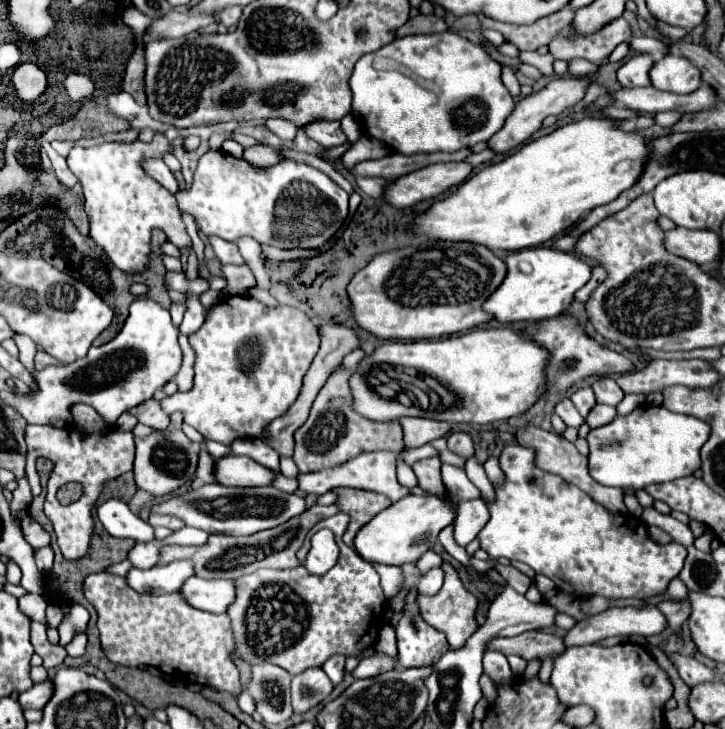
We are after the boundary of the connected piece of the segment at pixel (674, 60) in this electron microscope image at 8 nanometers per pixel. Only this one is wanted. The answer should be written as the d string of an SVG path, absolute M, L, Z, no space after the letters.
M674 51L666 53L652 65L650 79L656 89L668 93L692 93L702 83L698 67L690 59Z

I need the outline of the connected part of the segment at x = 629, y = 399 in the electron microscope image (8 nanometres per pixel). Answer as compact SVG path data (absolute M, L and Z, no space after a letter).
M624 395L624 399L616 405L616 411L618 411L618 415L628 415L636 407L644 405L644 401L646 401L644 395Z

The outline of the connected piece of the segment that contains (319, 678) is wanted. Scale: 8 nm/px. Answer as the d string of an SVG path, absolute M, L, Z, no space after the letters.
M310 667L292 679L292 707L296 713L304 713L314 705L328 699L332 681L320 667Z

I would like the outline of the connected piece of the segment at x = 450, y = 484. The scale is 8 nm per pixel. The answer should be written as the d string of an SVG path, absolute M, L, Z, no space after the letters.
M444 463L442 465L442 481L450 489L450 493L456 493L458 501L480 497L478 487L466 477L466 471L462 467L454 467L454 465Z

